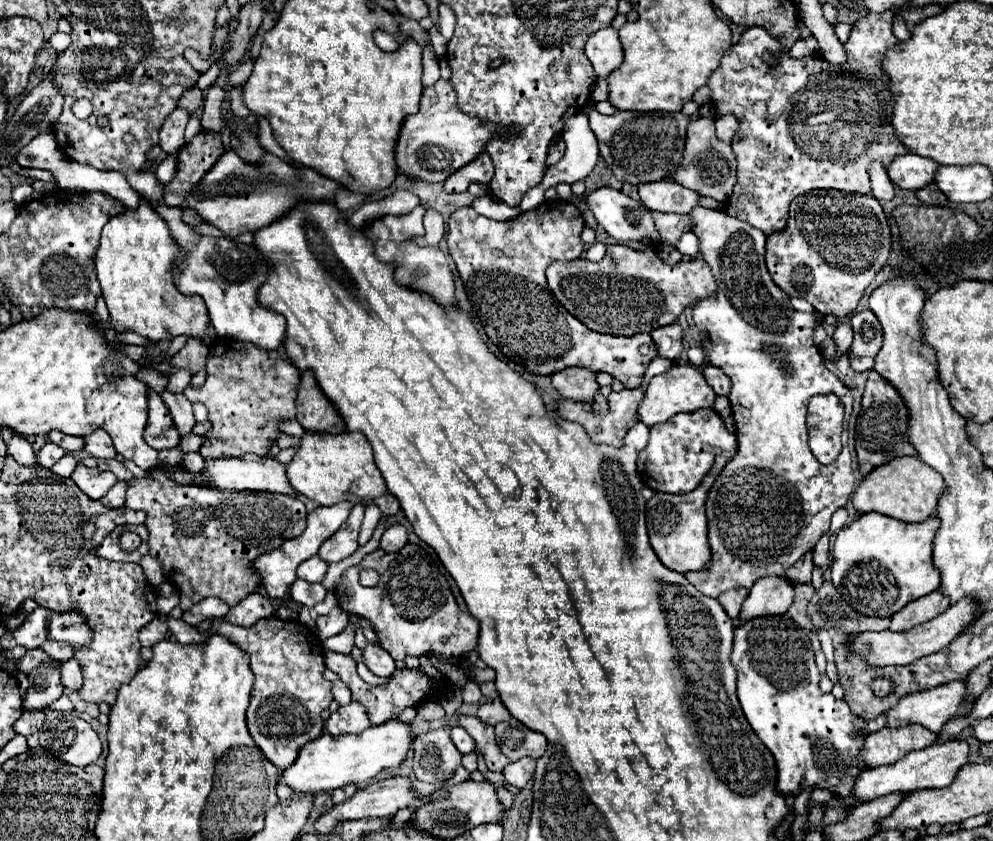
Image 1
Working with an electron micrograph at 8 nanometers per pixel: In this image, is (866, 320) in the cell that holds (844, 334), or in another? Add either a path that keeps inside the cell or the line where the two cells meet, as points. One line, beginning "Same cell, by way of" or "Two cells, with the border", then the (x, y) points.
Two cells, with the border (848, 319), (849, 322), (852, 324), (855, 333), (852, 346), (850, 347), (848, 353)

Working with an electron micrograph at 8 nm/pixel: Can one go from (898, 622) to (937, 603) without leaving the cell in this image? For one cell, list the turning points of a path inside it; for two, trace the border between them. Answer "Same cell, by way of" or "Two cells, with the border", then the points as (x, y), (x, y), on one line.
Same cell, by way of (919, 615)

